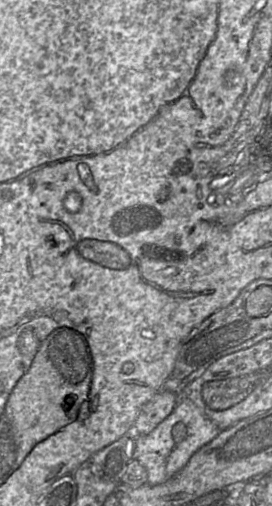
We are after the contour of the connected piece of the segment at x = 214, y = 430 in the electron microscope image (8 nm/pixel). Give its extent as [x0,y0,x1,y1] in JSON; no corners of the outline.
[133,397,220,484]

